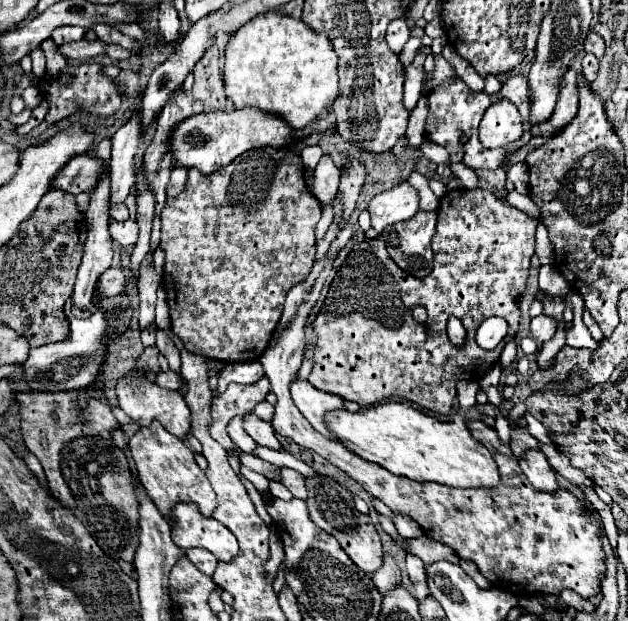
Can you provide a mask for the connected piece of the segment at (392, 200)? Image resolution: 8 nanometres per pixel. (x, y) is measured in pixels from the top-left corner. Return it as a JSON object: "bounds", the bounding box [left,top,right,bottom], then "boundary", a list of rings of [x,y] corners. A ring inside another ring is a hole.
{"bounds":[369,182,419,232],"boundary":[[[401,182],[399,186],[377,194],[369,202],[369,214],[371,214],[371,226],[381,232],[383,228],[409,220],[417,214],[419,210],[419,192],[409,184]]]}

